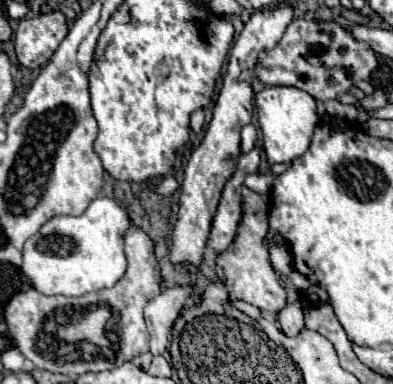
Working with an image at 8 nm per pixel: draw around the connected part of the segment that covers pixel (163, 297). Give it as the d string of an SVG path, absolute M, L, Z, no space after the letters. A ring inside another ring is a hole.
M176 286L176 288L160 292L154 300L148 302L148 306L144 310L144 318L148 322L150 352L154 356L164 354L166 344L168 344L168 336L172 332L172 326L174 326L178 314L184 308L186 298L188 298L188 288Z

